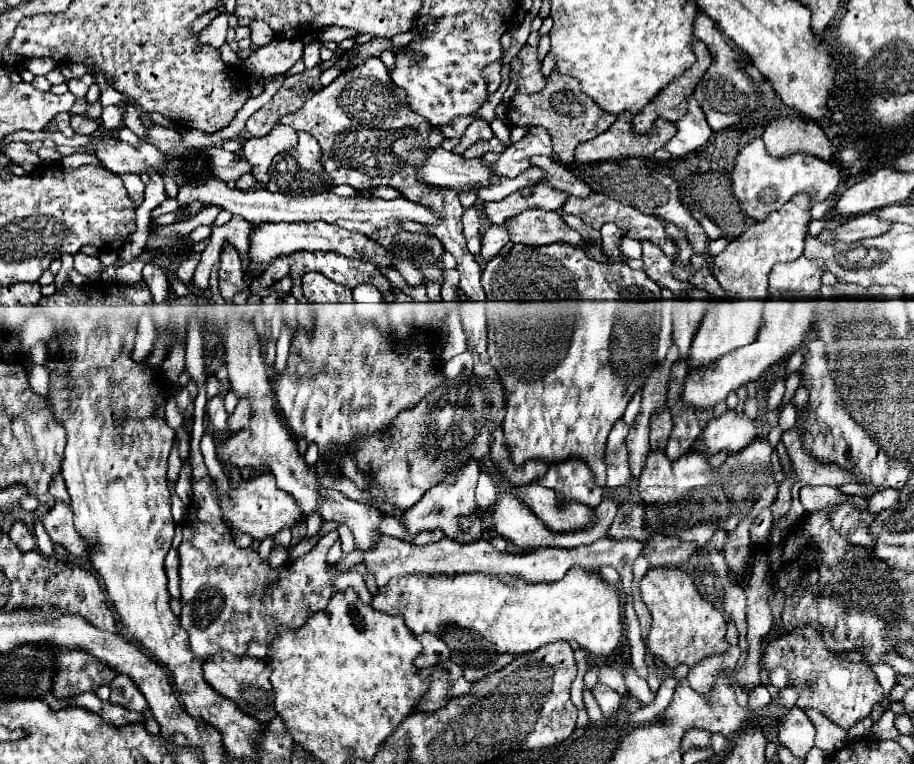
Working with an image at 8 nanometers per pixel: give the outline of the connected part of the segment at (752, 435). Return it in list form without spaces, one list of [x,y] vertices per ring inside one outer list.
[[[728,409],[718,419],[710,419],[702,435],[710,453],[716,451],[738,453],[758,437],[756,421],[750,419],[744,411],[736,409]]]

